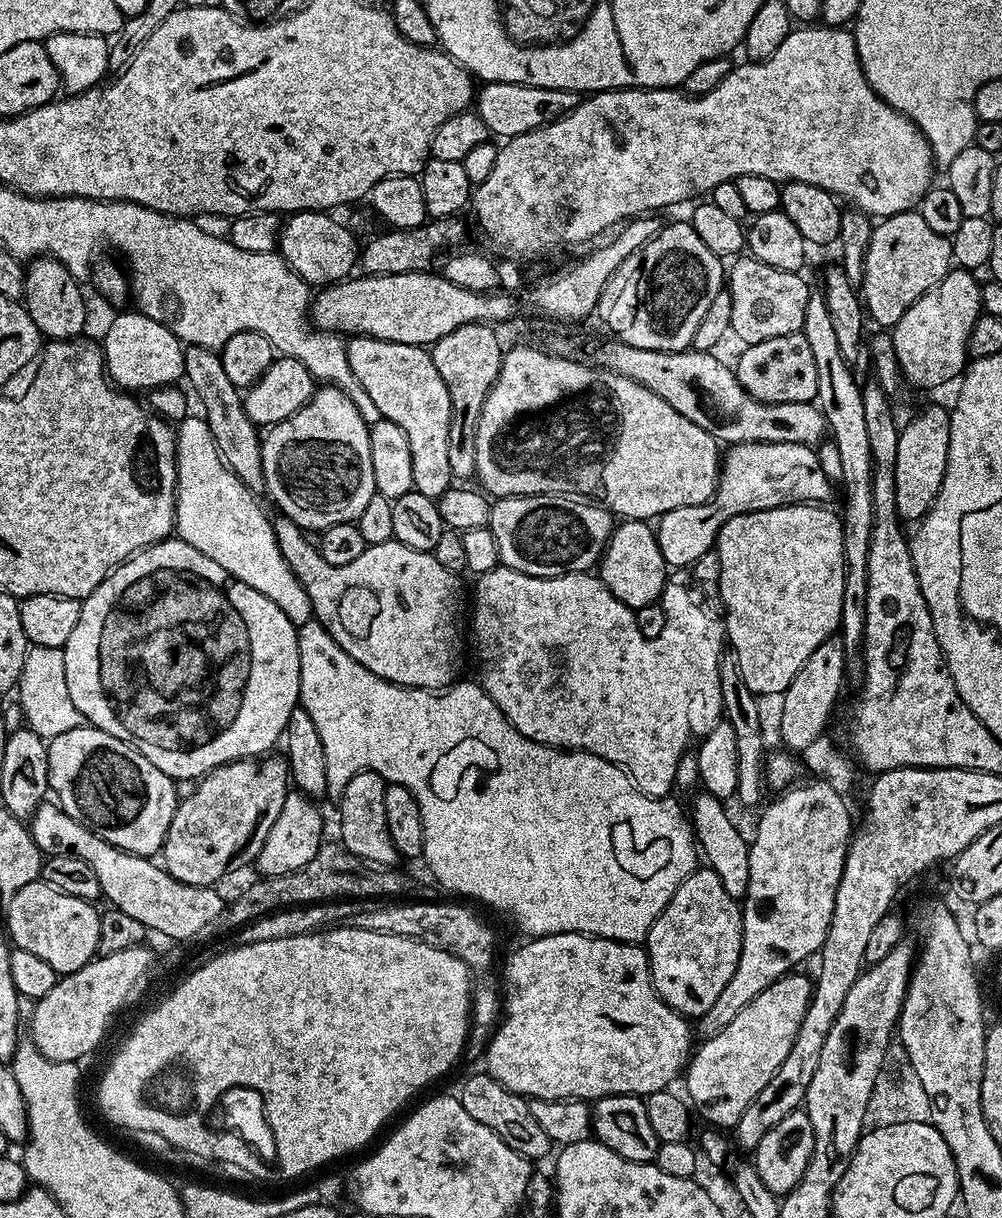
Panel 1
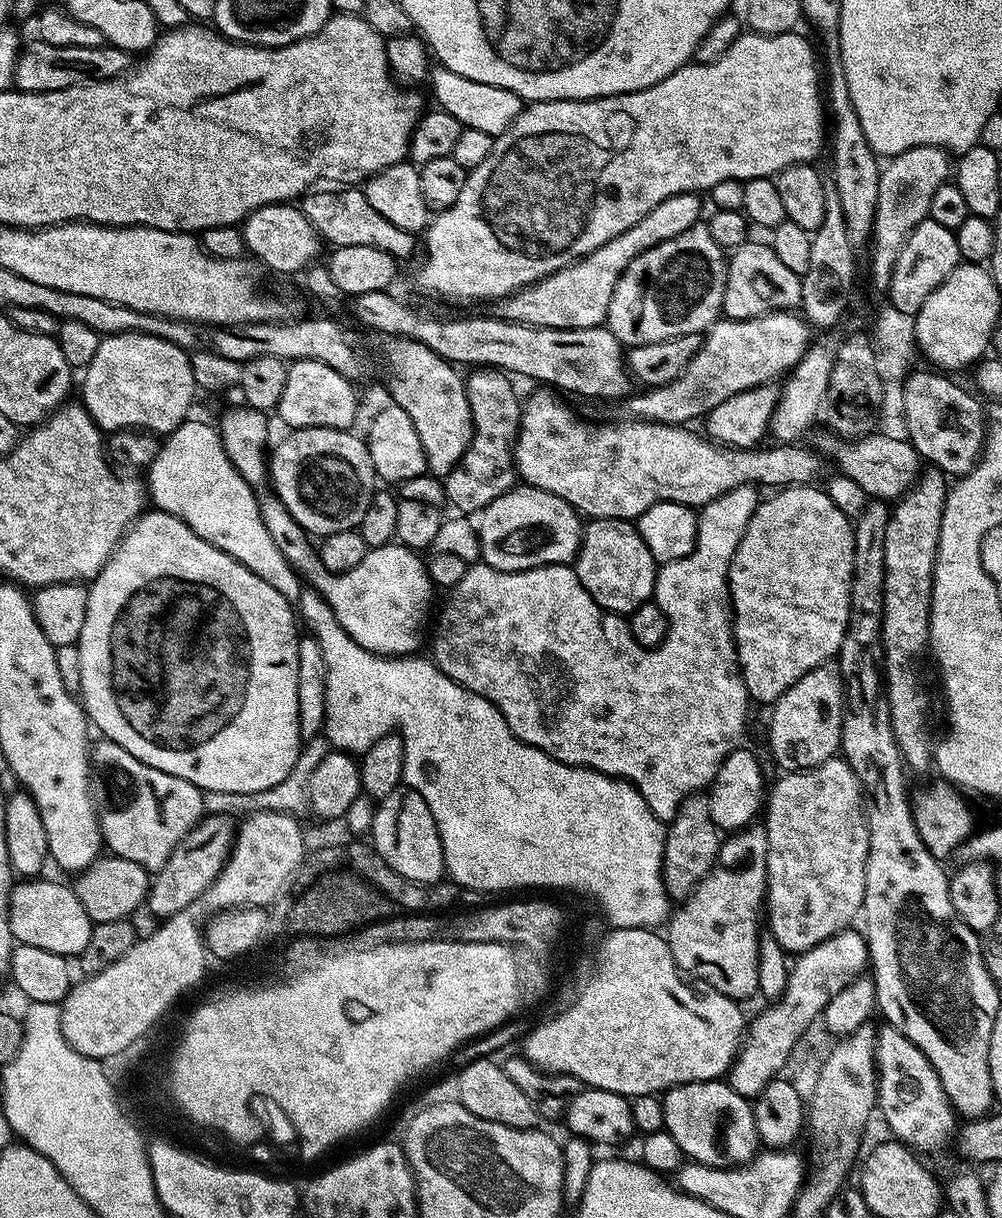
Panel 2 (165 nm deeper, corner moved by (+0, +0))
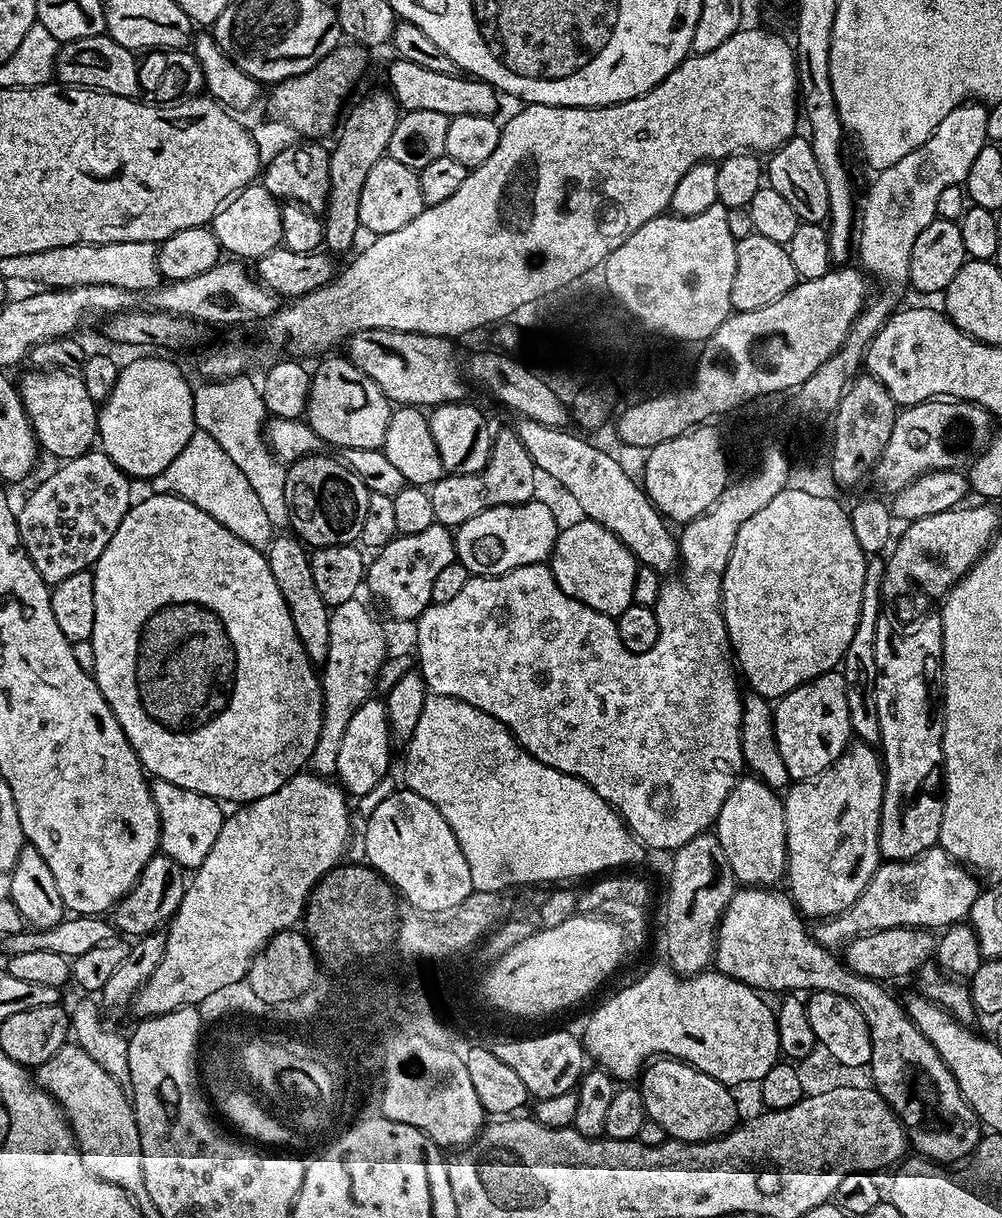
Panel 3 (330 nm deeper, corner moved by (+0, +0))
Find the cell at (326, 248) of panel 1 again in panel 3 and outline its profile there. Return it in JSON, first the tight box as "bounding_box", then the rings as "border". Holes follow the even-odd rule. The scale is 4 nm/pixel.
{"bounding_box":[210,183,284,262],"border":[[[250,183],[241,192],[237,192],[224,207],[217,210],[210,225],[214,238],[218,238],[221,249],[229,257],[239,258],[244,262],[255,262],[270,254],[270,250],[281,247],[284,238],[281,207],[281,201],[272,196],[263,183]]]}

